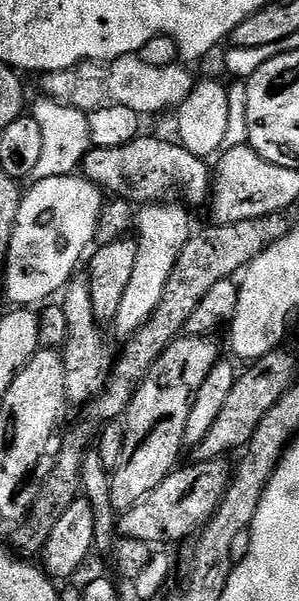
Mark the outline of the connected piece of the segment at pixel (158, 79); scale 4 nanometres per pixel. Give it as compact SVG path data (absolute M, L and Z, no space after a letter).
M127 54L116 58L109 68L58 70L52 74L42 75L42 93L53 101L75 109L90 112L98 106L132 106L140 116L159 114L170 106L179 108L190 96L196 86L196 79L191 79L188 67L183 64L153 68L153 64L145 64L138 54Z

